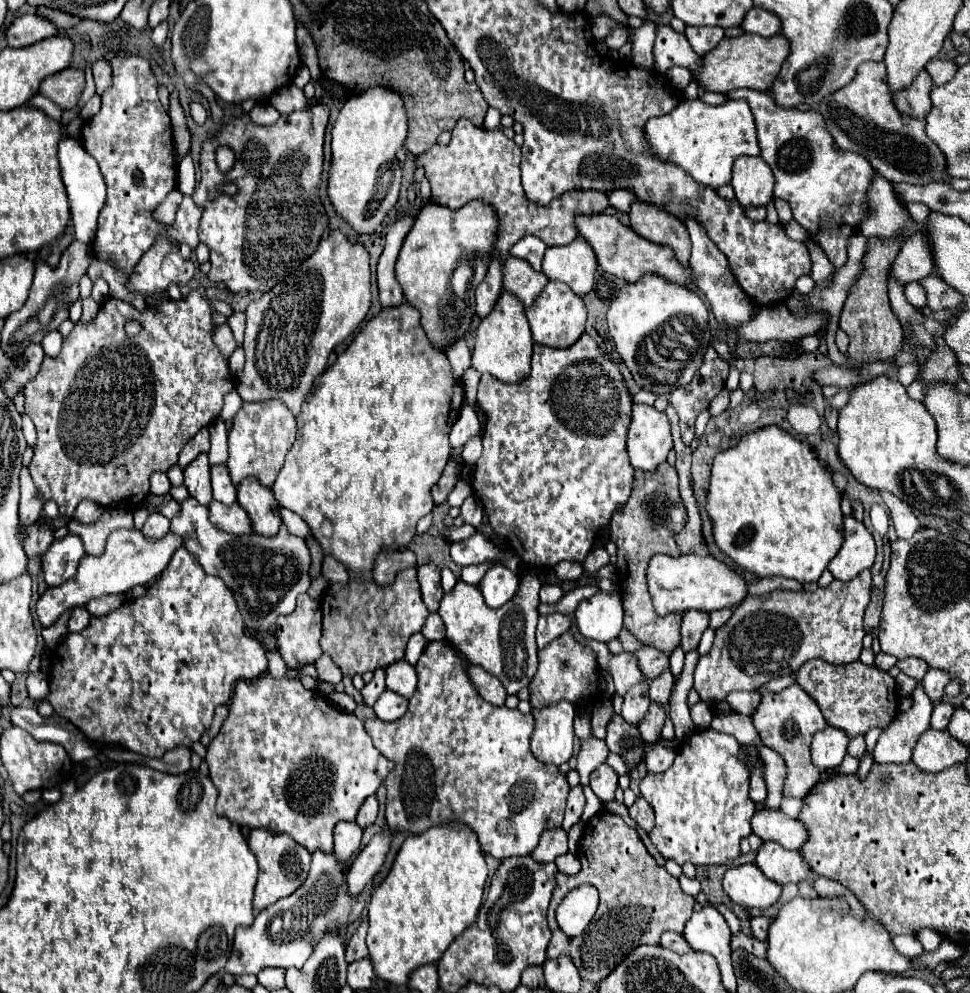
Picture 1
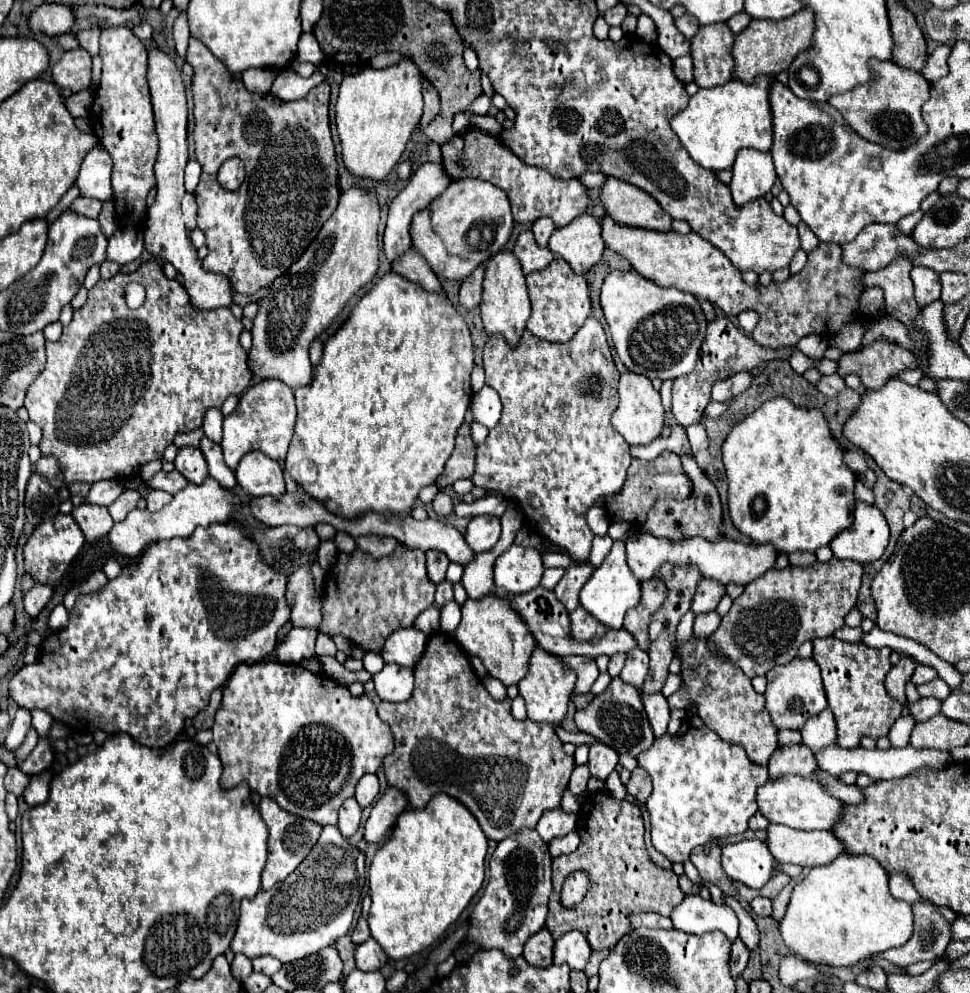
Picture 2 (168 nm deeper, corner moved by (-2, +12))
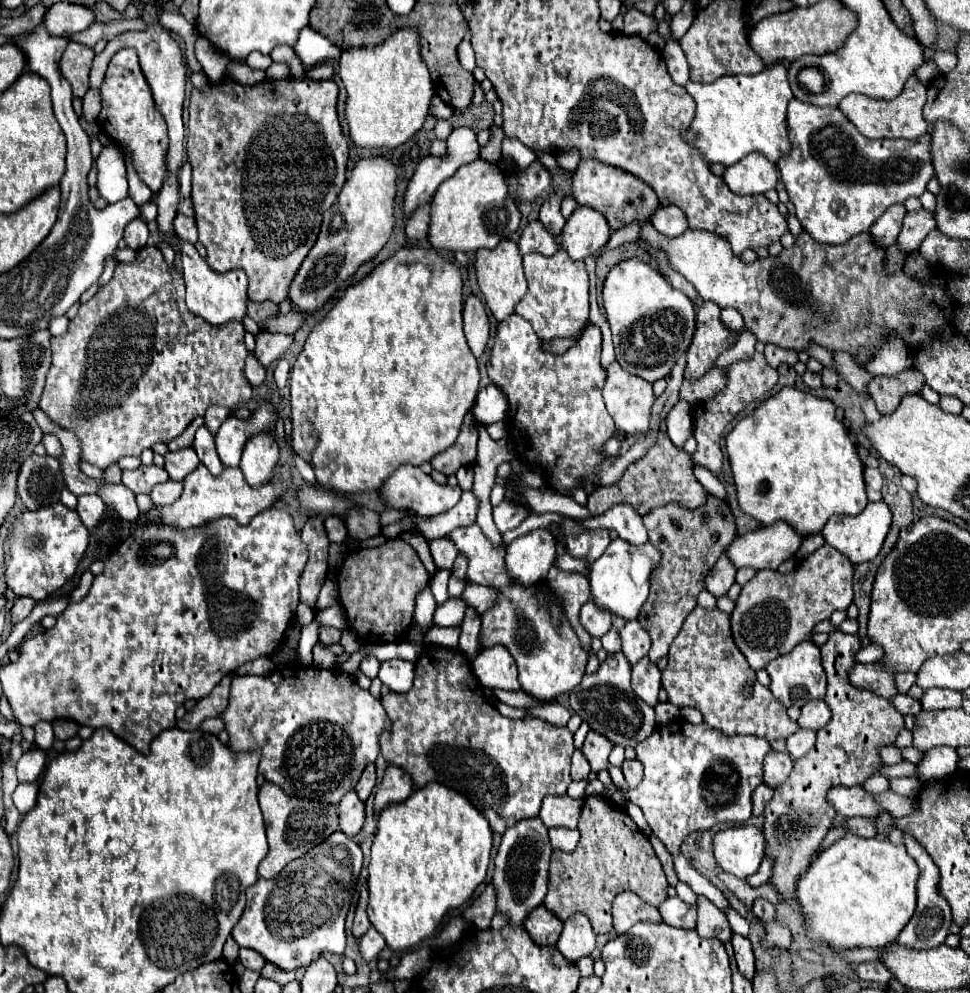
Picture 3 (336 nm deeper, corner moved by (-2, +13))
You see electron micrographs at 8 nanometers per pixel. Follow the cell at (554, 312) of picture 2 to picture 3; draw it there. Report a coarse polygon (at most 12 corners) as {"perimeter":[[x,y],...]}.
{"perimeter":[[562,249],[524,257],[516,313],[542,341],[588,321],[588,273]]}

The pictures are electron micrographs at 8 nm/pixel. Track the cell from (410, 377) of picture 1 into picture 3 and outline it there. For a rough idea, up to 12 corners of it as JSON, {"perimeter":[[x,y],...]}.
{"perimeter":[[404,247],[294,369],[292,449],[380,491],[456,443],[462,277]]}

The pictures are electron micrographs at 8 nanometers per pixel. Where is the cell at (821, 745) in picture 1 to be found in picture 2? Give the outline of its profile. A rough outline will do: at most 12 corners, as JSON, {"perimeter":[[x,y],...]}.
{"perimeter":[[822,710],[802,726],[810,750],[836,744],[836,722]]}

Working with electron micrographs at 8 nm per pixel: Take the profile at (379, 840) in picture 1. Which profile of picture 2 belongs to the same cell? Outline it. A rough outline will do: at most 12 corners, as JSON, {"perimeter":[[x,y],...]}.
{"perimeter":[[388,788],[372,806],[364,838],[380,844],[408,806],[398,788]]}

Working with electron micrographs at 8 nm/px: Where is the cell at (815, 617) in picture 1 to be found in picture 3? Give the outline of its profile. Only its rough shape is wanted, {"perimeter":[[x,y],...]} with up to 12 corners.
{"perimeter":[[824,545],[764,569],[730,615],[754,671],[852,603],[854,565]]}

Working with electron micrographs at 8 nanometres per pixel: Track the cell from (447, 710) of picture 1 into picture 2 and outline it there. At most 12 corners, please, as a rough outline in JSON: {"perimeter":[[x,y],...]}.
{"perimeter":[[432,634],[378,704],[388,784],[450,794],[498,842],[560,806],[576,762]]}

